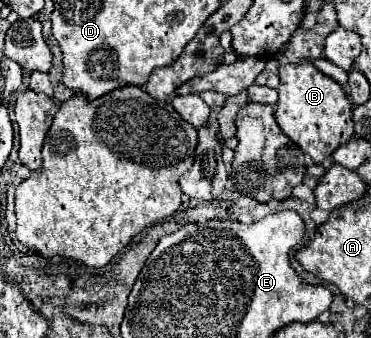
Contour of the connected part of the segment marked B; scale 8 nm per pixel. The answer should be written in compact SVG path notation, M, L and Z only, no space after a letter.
M311 62L287 64L279 68L281 86L279 86L279 102L275 106L275 120L281 130L305 152L311 156L315 164L323 164L335 148L353 138L353 120L351 120L351 104L347 100L345 90L319 72Z

